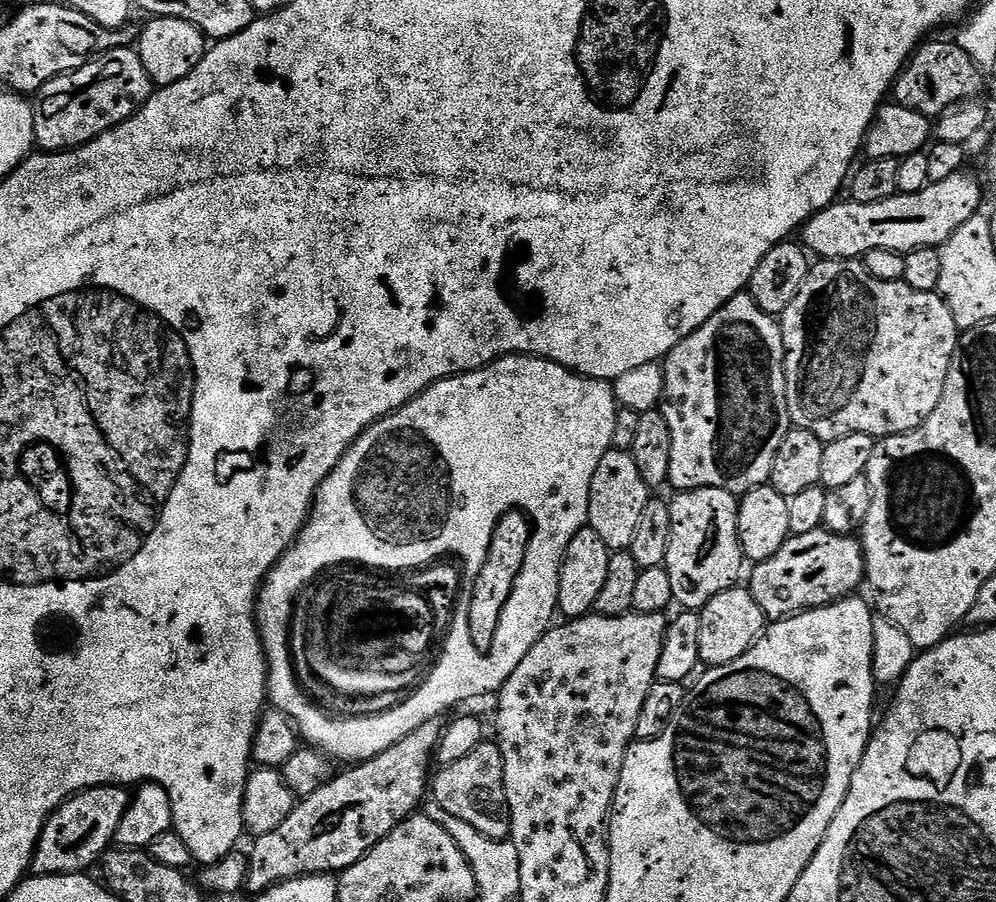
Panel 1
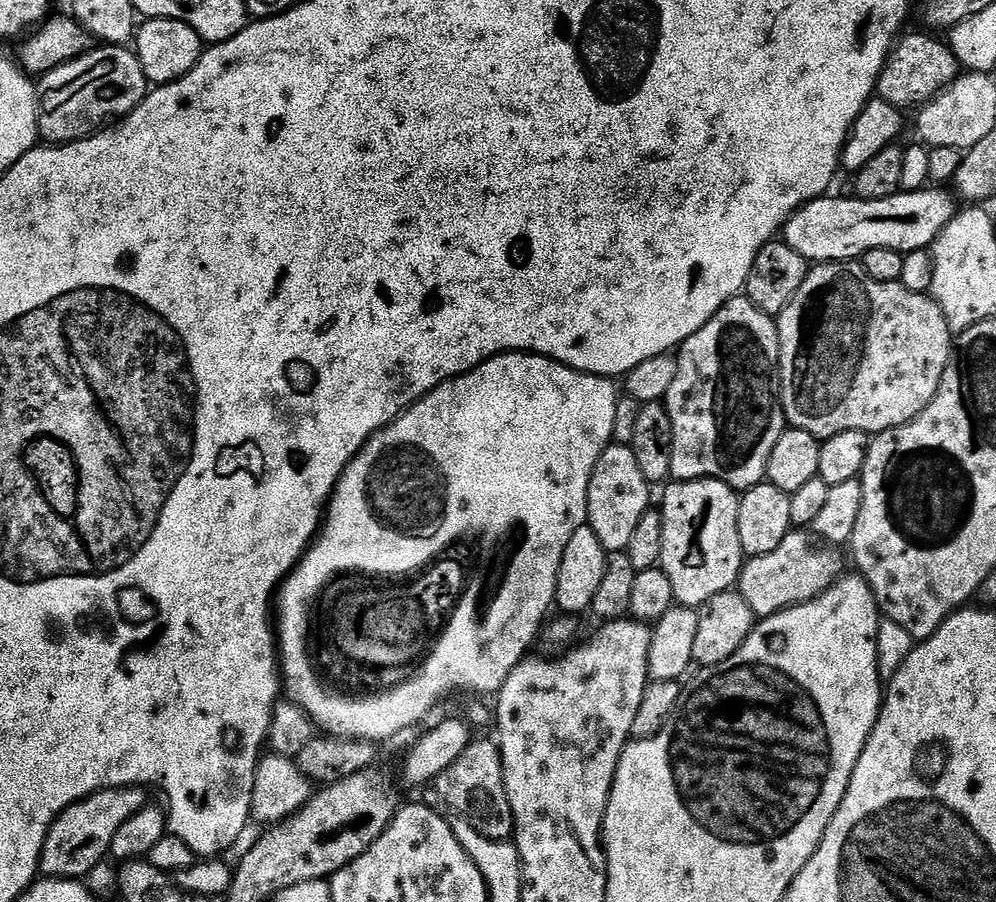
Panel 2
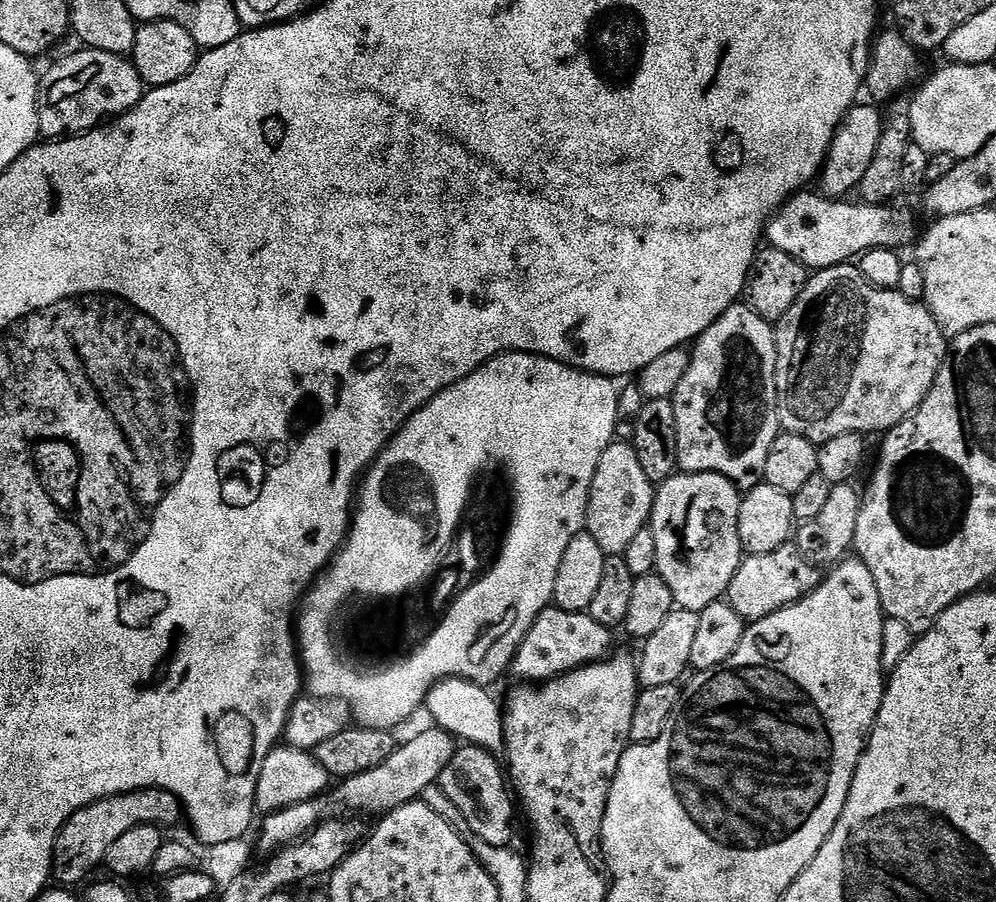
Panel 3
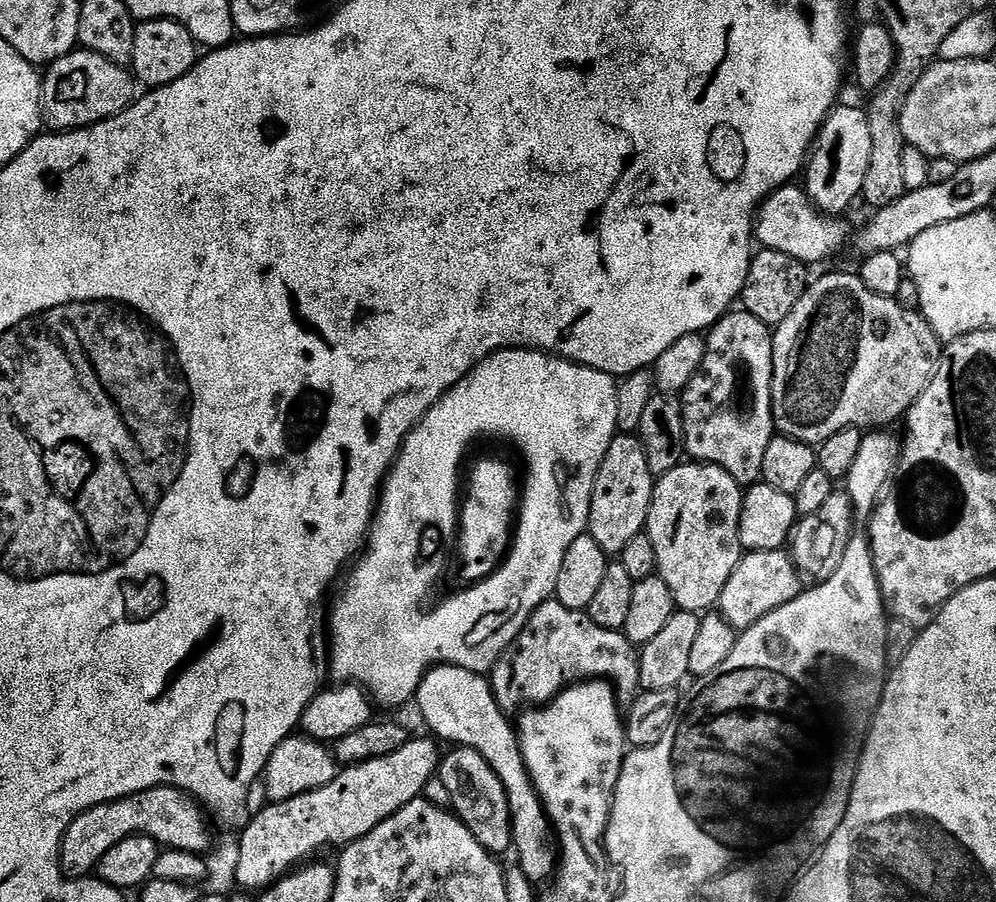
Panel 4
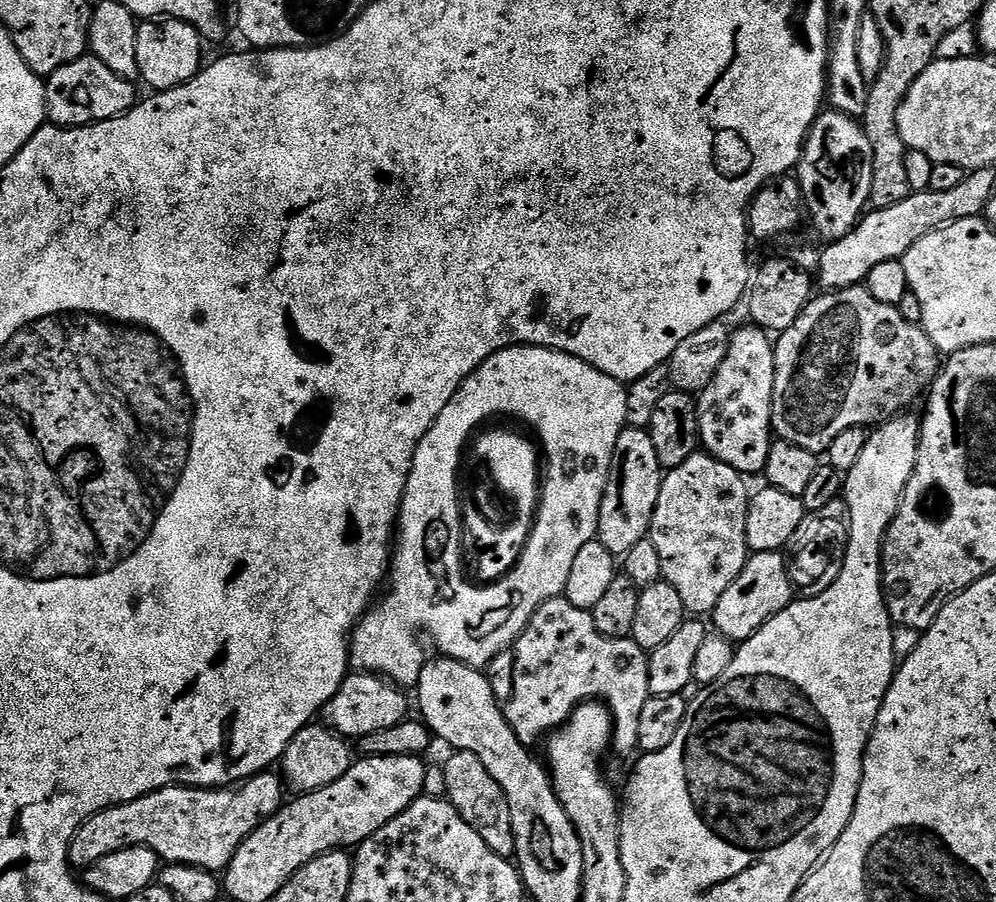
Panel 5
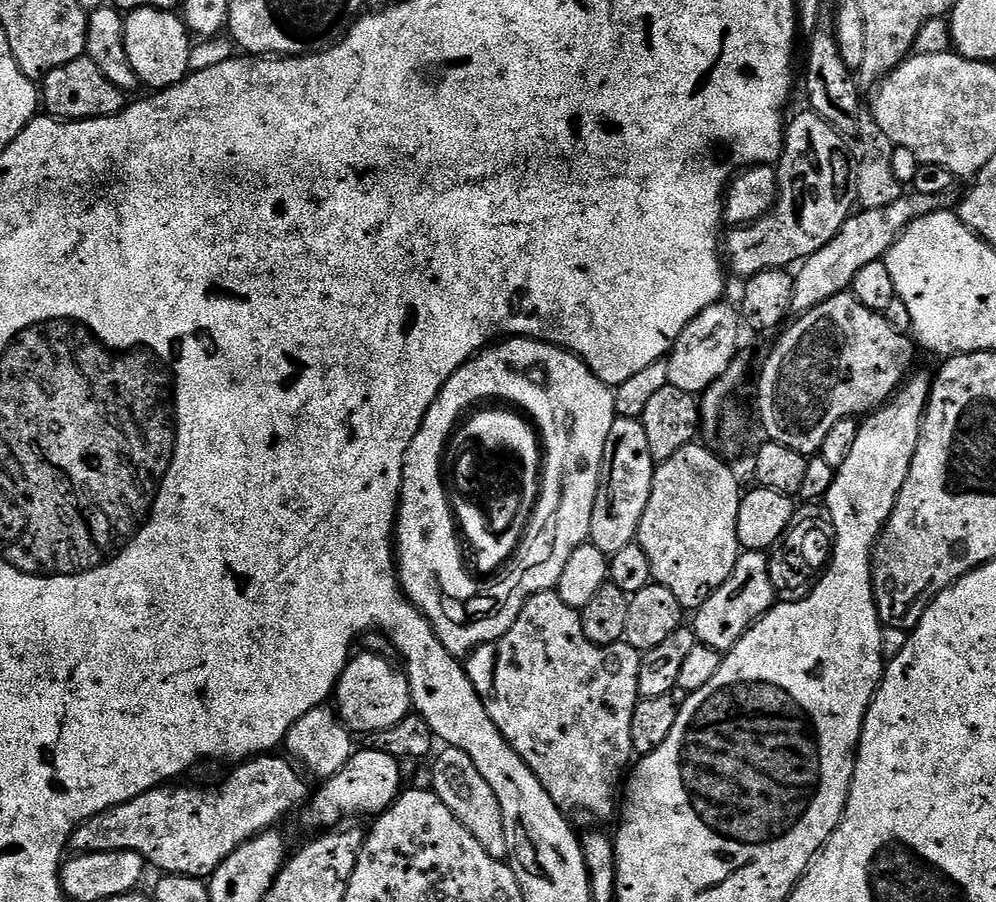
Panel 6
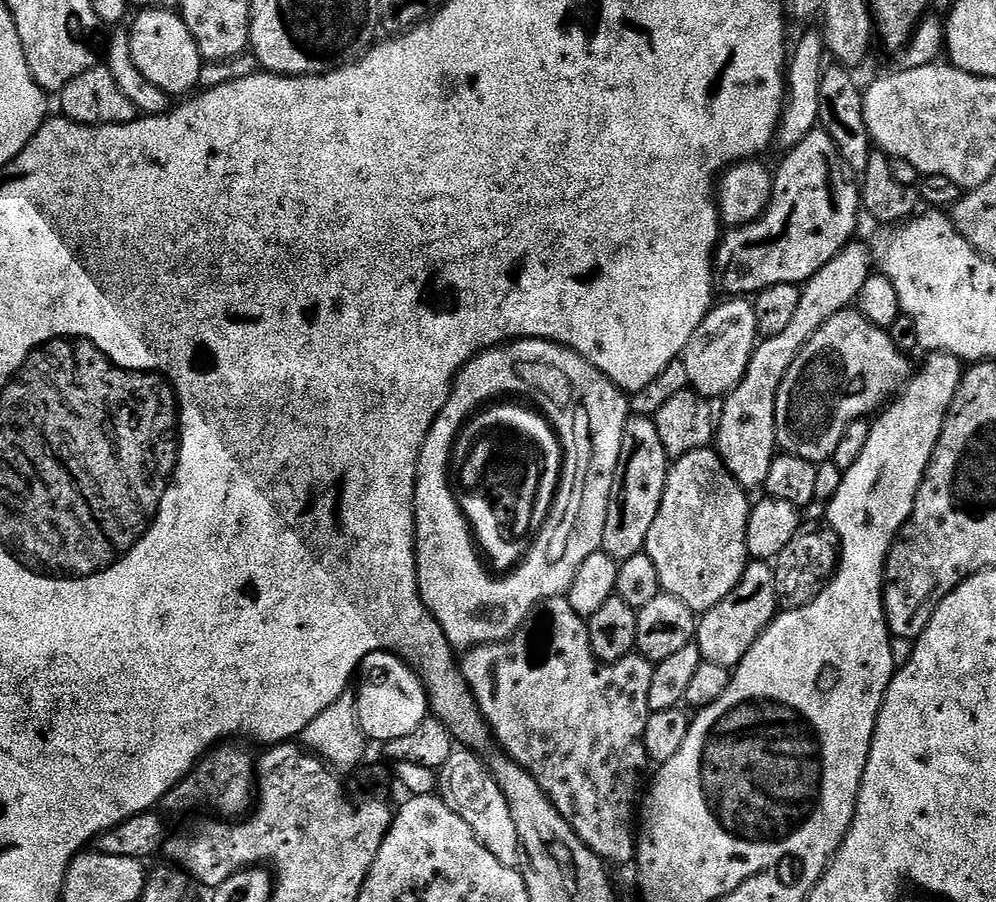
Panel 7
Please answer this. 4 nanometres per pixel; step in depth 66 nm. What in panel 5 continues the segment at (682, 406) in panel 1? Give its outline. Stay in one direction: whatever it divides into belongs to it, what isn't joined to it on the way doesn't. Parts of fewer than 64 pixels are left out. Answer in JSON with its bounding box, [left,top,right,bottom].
[695,326,776,478]

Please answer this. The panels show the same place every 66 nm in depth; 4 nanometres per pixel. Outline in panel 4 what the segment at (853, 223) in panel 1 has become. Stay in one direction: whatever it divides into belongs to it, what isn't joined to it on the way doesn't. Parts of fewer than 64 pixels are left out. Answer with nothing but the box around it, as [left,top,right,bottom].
[754,183,848,266]

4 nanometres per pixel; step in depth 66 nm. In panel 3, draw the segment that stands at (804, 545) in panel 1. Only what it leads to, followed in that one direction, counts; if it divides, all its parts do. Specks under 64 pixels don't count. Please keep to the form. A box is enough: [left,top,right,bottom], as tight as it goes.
[726,546,822,622]

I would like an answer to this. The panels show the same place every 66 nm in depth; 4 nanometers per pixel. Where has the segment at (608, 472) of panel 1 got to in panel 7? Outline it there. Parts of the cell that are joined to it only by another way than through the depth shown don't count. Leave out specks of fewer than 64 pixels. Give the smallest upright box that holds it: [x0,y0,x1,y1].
[602,415,670,561]

